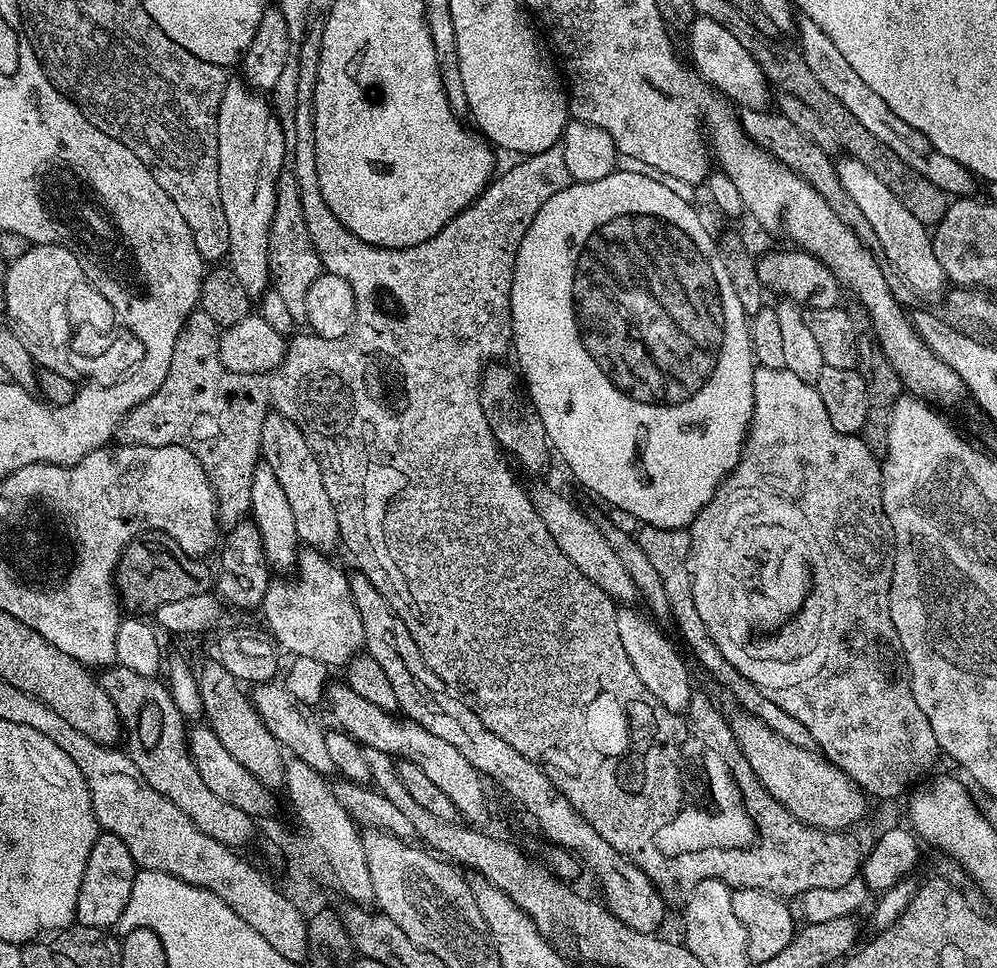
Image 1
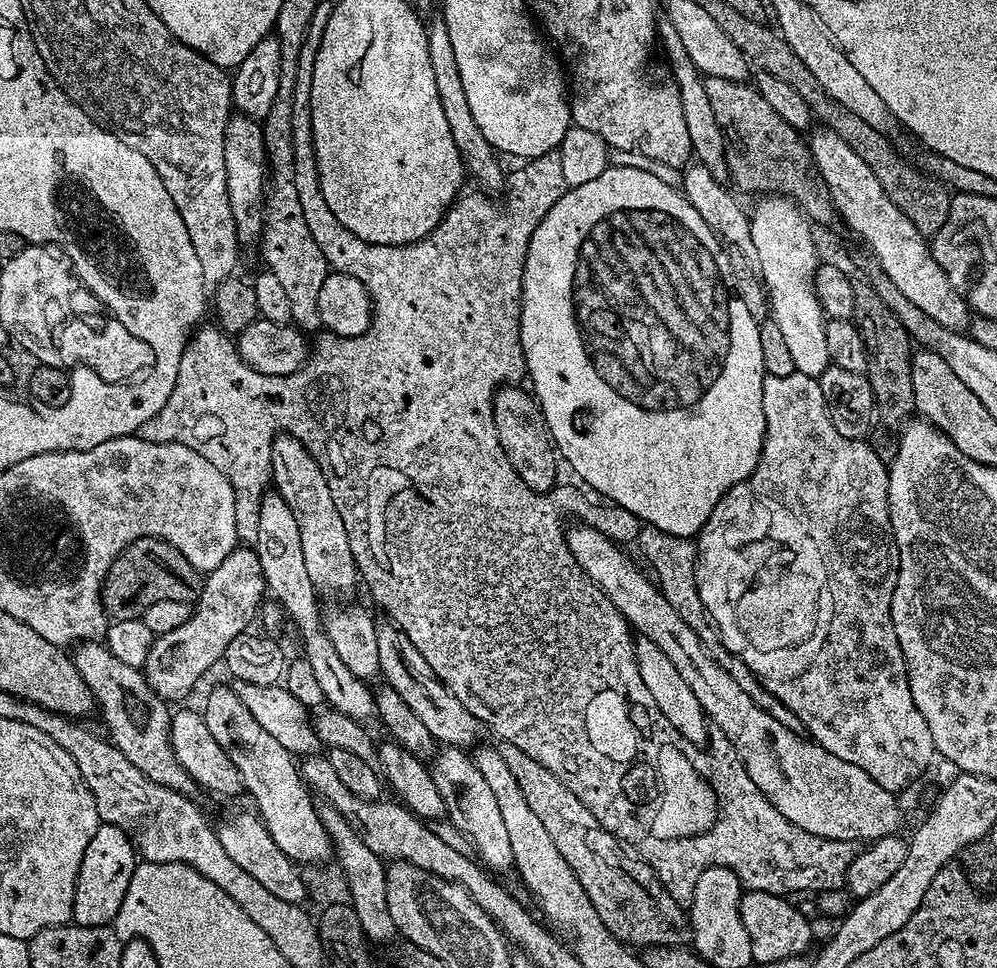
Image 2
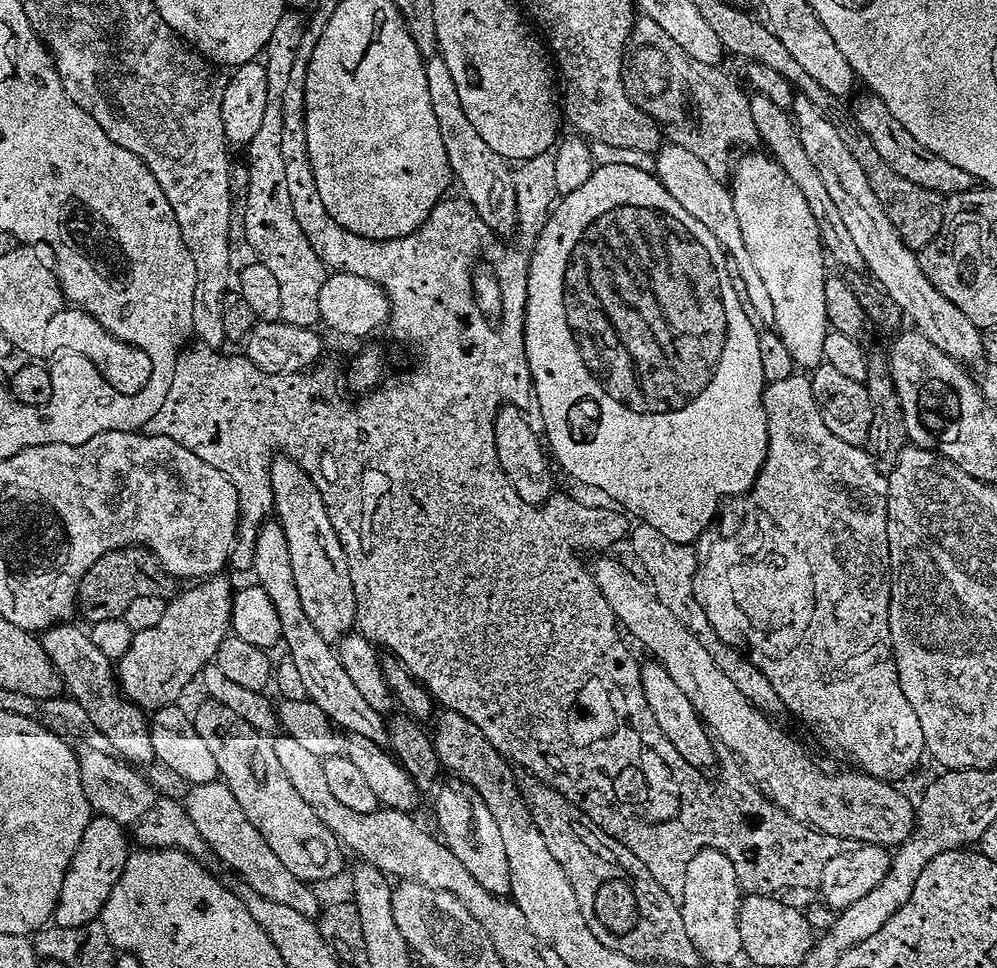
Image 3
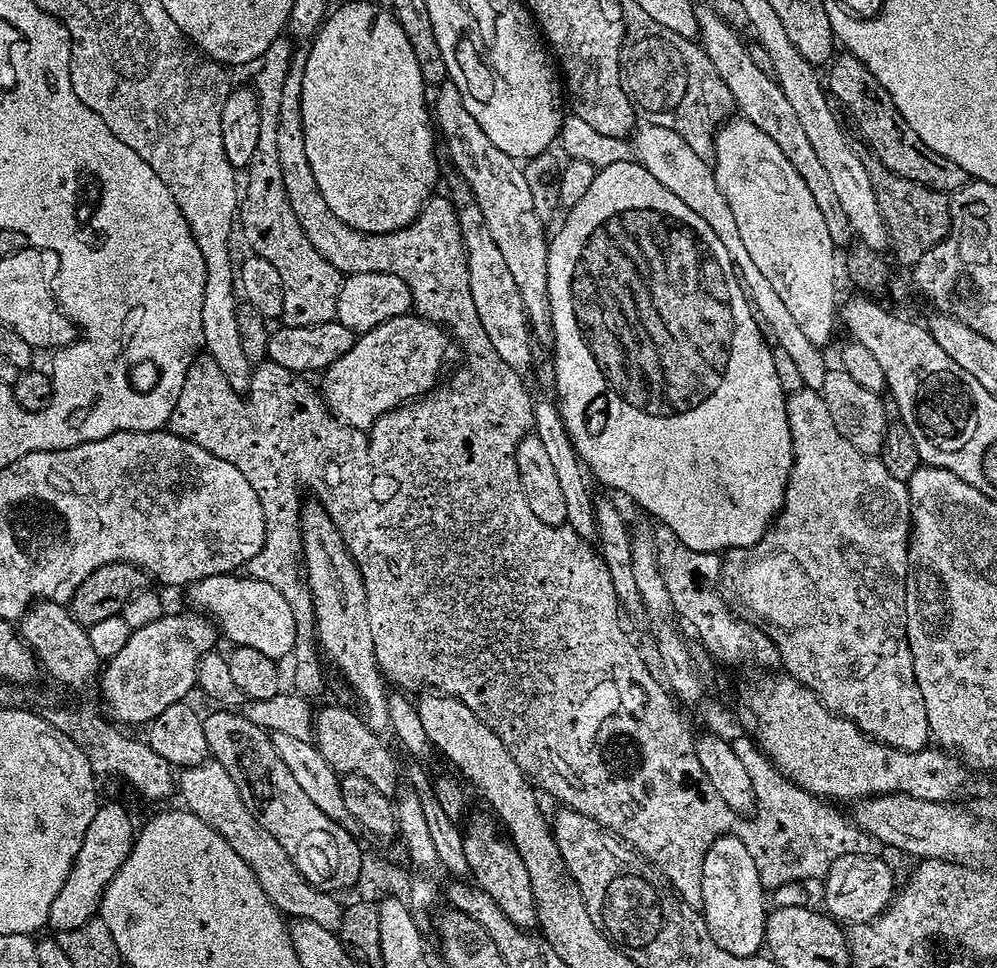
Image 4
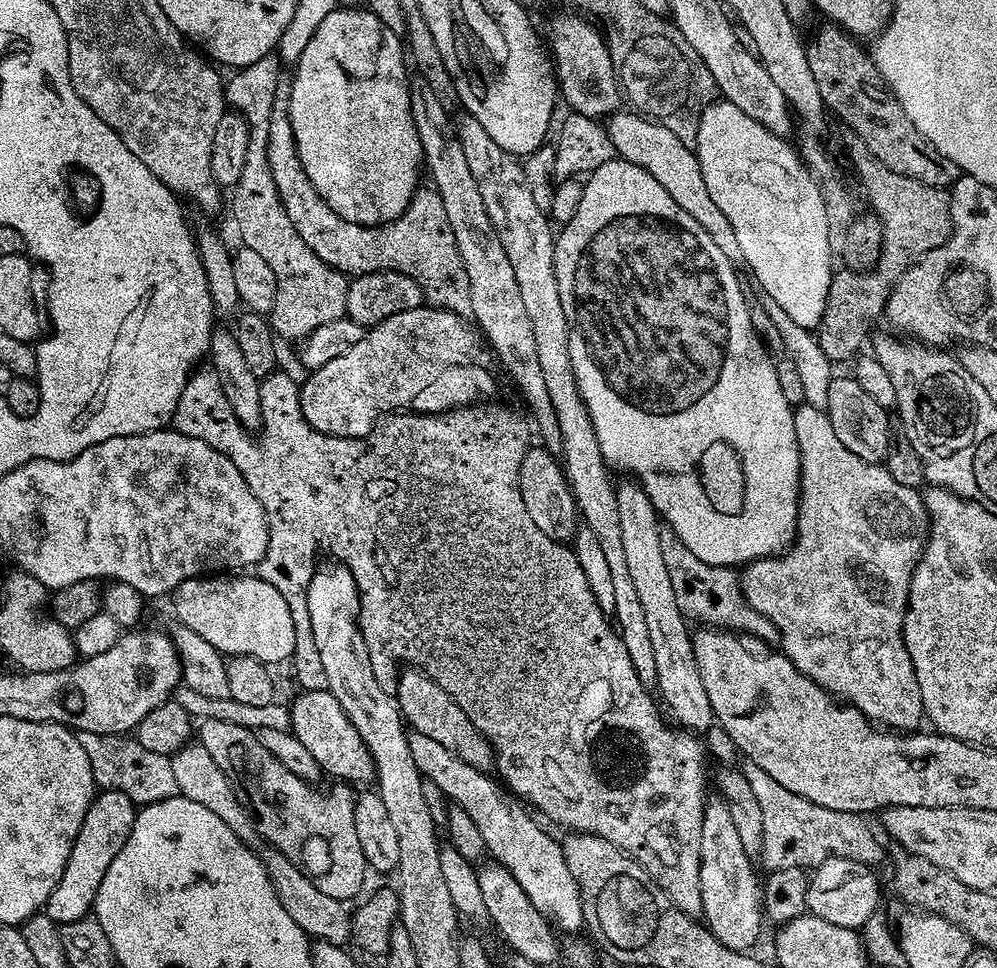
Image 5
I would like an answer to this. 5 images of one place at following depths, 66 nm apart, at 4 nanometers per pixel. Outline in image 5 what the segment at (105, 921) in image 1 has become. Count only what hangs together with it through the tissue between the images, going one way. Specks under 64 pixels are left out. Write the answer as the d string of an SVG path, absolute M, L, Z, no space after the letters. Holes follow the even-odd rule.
M109 788L101 791L94 799L86 818L82 822L82 830L78 830L78 838L70 850L70 858L66 862L66 870L62 870L62 878L58 886L50 894L46 905L46 913L54 923L59 926L69 924L75 920L80 920L83 916L89 915L93 911L98 894L98 886L102 886L102 878L106 878L106 870L110 870L110 862L114 862L114 854L126 846L126 838L132 829L132 823L136 821L137 805L133 804L130 797L118 789Z

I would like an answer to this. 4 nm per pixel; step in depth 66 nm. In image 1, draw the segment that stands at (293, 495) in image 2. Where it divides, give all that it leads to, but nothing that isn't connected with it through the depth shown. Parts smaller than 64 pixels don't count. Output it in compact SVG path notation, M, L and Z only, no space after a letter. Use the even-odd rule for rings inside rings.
M269 411L262 422L260 455L274 470L274 475L282 486L287 501L290 502L299 543L317 550L327 550L326 548L338 544L340 540L338 518L330 502L329 481L322 478L322 461L316 457L314 450L306 442L302 430L298 430L295 422L283 416L280 411Z

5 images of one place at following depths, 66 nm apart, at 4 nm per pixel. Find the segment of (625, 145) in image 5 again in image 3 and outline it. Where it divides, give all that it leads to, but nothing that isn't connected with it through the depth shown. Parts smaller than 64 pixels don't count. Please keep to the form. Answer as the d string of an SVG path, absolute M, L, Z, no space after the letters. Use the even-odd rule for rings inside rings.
M665 143L655 153L656 170L655 176L660 179L662 186L678 198L684 210L694 214L714 238L728 253L730 260L740 260L740 256L750 256L750 250L746 250L746 238L742 236L742 226L738 224L738 214L732 201L732 189L727 183L724 184L711 171L709 164L702 162L702 158L691 147L683 148L680 144Z

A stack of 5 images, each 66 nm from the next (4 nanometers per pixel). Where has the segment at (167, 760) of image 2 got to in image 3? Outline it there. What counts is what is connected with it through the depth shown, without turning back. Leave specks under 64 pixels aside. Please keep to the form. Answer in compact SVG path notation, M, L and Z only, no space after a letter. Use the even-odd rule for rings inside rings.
M57 623L47 629L43 633L42 643L60 669L66 681L67 691L82 707L86 708L91 723L104 731L105 738L113 744L111 747L121 757L130 762L153 759L153 729L148 728L148 720L144 717L147 716L145 709L126 698L118 683L118 672L114 667L114 661L98 648L91 631L84 629L83 632L76 624L64 623Z

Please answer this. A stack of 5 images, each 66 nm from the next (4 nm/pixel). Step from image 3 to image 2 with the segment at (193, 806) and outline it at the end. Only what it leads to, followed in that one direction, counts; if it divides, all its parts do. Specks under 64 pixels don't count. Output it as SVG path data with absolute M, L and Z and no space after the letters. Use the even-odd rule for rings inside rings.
M255 811L232 812L216 828L218 842L222 842L222 847L226 849L226 854L246 870L246 874L252 875L255 880L262 882L270 894L275 894L277 898L282 898L282 902L303 905L304 899L308 896L308 888L304 885L304 880L299 876L297 865L289 860L282 850L278 850L278 842L270 838L266 830L264 821L260 819Z

